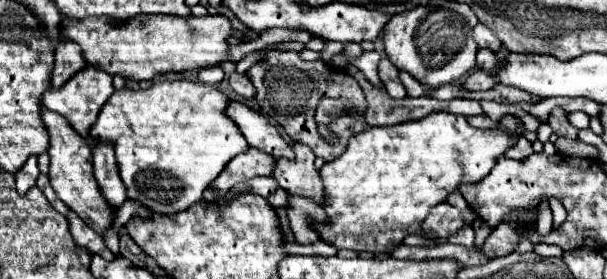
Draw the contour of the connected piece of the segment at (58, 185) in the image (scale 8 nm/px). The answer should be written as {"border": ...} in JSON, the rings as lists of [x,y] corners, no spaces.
{"border":[[[41,104],[41,118],[43,124],[49,132],[49,180],[51,186],[57,194],[59,200],[63,200],[81,220],[85,220],[93,230],[97,230],[99,234],[103,234],[111,222],[113,222],[113,208],[105,202],[105,198],[99,192],[99,186],[93,178],[93,168],[91,168],[91,148],[85,142],[83,136],[79,136],[67,122],[67,118],[63,118],[61,114],[45,108]]]}

